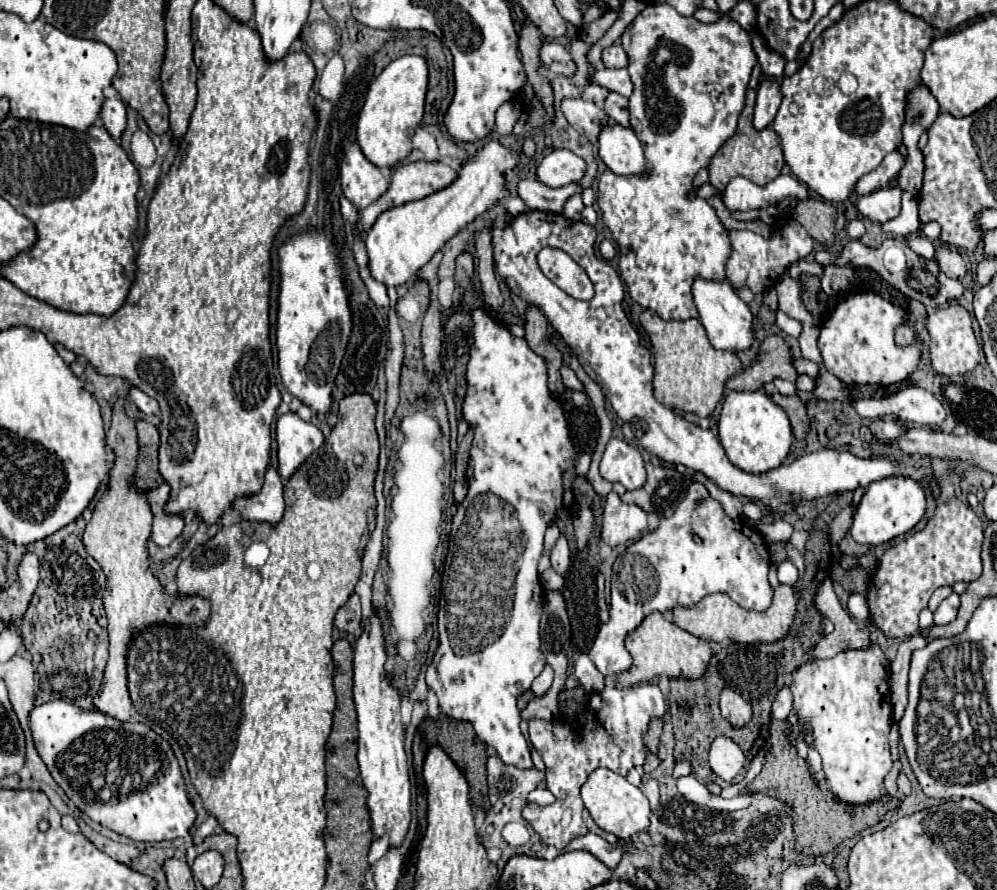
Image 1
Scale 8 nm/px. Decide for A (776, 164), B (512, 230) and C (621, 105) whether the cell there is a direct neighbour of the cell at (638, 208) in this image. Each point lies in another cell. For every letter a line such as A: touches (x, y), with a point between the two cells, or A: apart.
A: touches (735, 129)
B: touches (620, 278)
C: touches (629, 113)

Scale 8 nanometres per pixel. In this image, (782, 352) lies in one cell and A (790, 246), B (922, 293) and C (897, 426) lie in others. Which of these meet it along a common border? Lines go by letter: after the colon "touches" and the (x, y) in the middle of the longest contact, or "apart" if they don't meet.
A: apart
B: apart
C: apart

